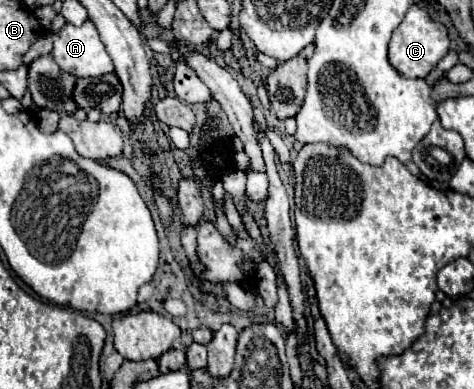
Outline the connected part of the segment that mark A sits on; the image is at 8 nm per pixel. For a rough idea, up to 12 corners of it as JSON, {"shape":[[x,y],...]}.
{"shape":[[91,20],[53,38],[53,58],[77,78],[115,70]]}

